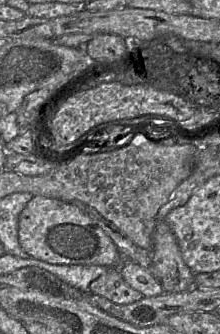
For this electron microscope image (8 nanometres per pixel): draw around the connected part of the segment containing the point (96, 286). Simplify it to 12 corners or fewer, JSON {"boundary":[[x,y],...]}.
{"boundary":[[117,267],[92,281],[88,292],[120,305],[143,298]]}

